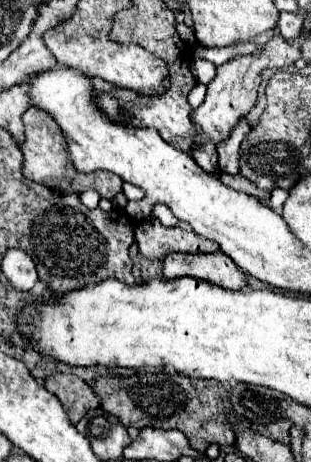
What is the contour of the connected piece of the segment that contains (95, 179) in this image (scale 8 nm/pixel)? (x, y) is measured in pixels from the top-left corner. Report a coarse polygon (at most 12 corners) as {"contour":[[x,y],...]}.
{"contour":[[38,107],[24,113],[24,175],[62,193],[114,199],[122,179],[78,173],[58,123]]}

